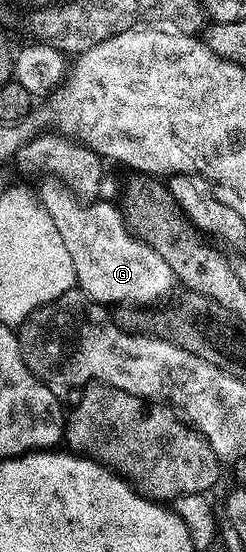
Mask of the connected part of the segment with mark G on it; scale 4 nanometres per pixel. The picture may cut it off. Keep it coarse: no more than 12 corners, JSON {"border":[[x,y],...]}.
{"border":[[41,195],[78,290],[98,303],[155,305],[177,287],[118,206]]}

